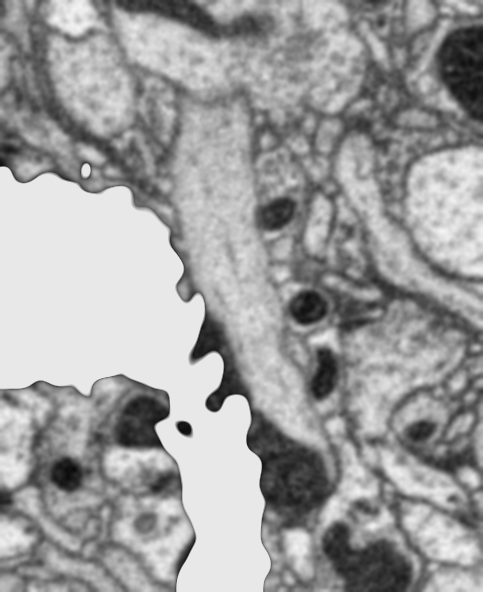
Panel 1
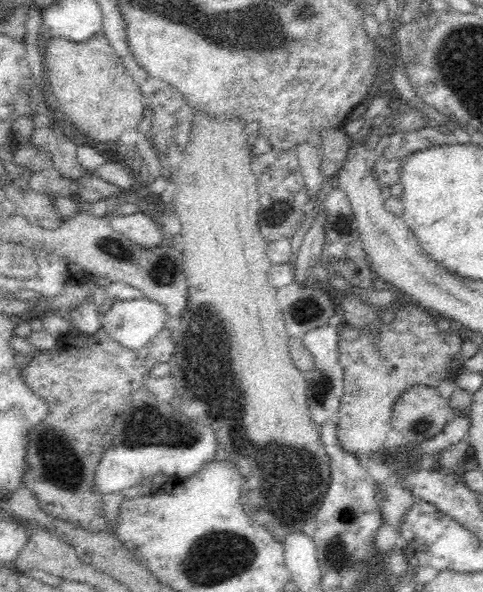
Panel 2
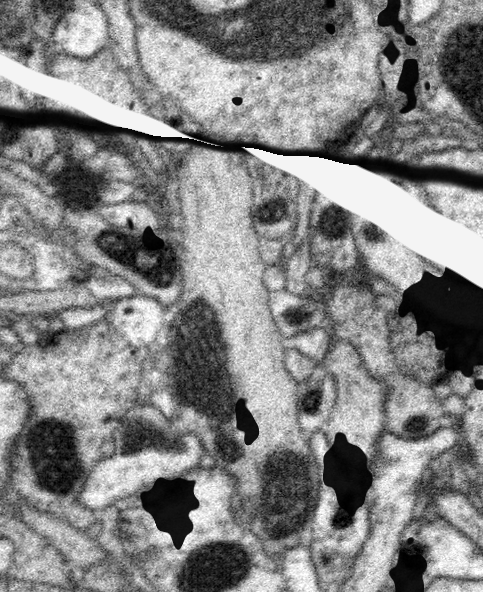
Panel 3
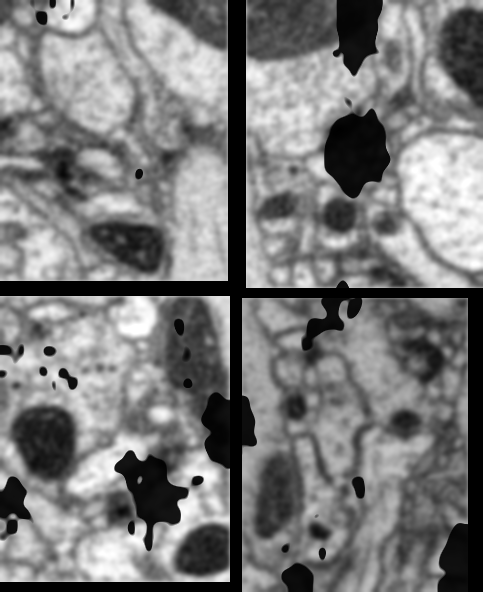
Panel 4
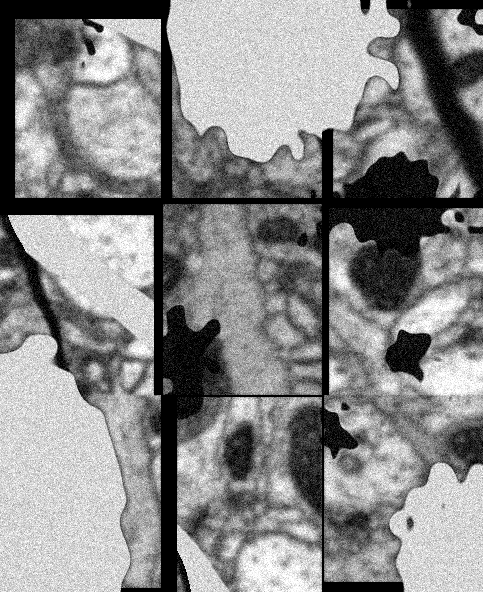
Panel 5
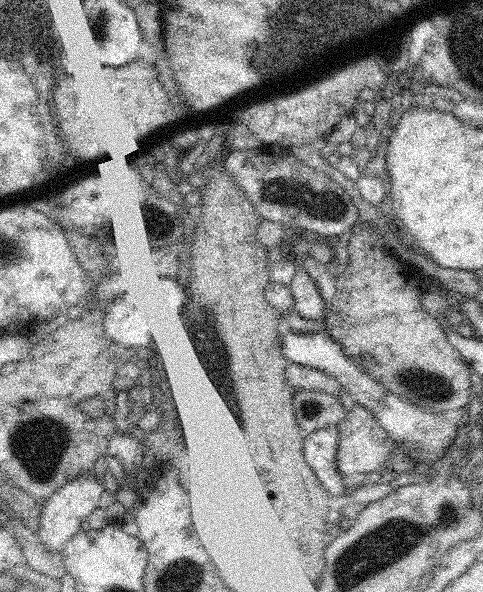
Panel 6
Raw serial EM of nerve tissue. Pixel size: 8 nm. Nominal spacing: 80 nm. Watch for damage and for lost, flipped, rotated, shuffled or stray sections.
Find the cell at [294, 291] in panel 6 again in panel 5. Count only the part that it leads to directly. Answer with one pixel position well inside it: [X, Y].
[301, 313]

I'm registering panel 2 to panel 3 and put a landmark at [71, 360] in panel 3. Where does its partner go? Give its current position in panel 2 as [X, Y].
[73, 364]

